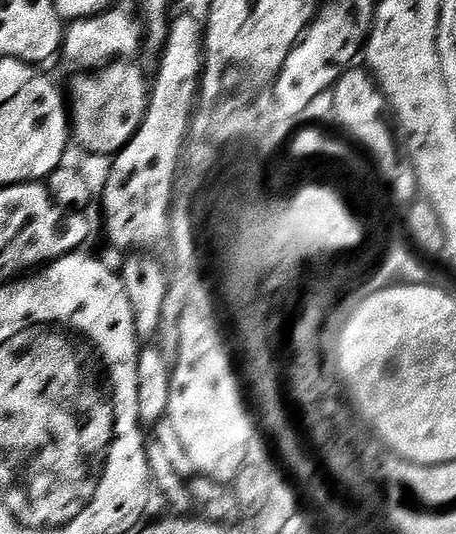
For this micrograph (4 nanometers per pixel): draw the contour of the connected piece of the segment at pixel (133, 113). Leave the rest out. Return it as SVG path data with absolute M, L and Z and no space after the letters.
M118 60L100 72L81 72L77 79L67 86L67 109L71 115L71 138L89 154L109 154L116 156L118 152L137 135L137 130L145 120L149 108L150 83L145 82L145 74L129 60Z

